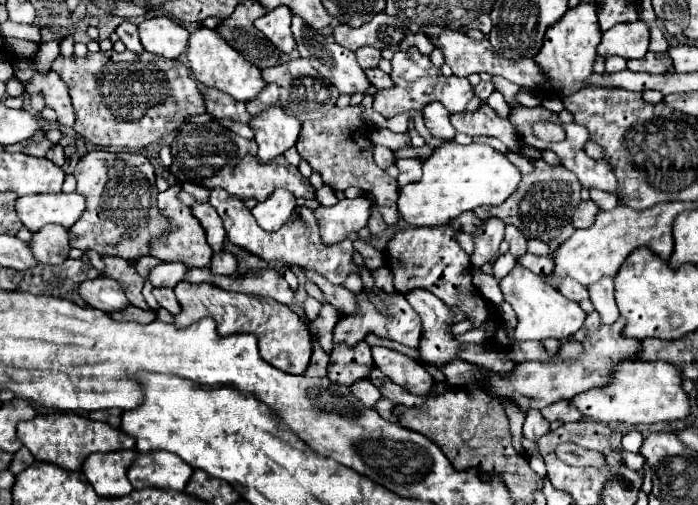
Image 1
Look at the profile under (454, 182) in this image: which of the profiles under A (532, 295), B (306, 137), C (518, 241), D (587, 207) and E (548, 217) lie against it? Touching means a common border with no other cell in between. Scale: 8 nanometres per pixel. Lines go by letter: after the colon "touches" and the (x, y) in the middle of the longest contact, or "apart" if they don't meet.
A: apart
B: touches (396, 203)
C: apart
D: apart
E: touches (500, 203)

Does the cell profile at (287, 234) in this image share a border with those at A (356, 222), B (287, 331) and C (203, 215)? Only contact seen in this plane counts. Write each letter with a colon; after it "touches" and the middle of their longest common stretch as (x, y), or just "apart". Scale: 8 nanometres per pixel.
A: touches (320, 233)
B: apart
C: touches (220, 218)

